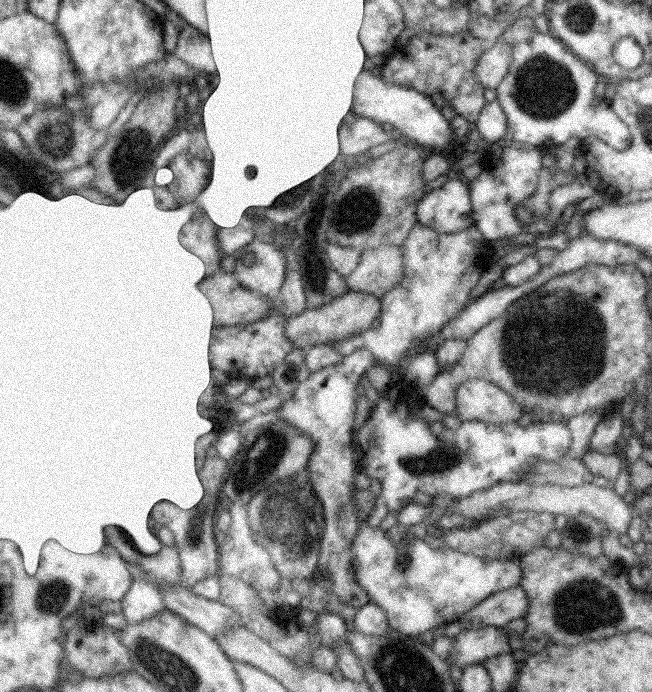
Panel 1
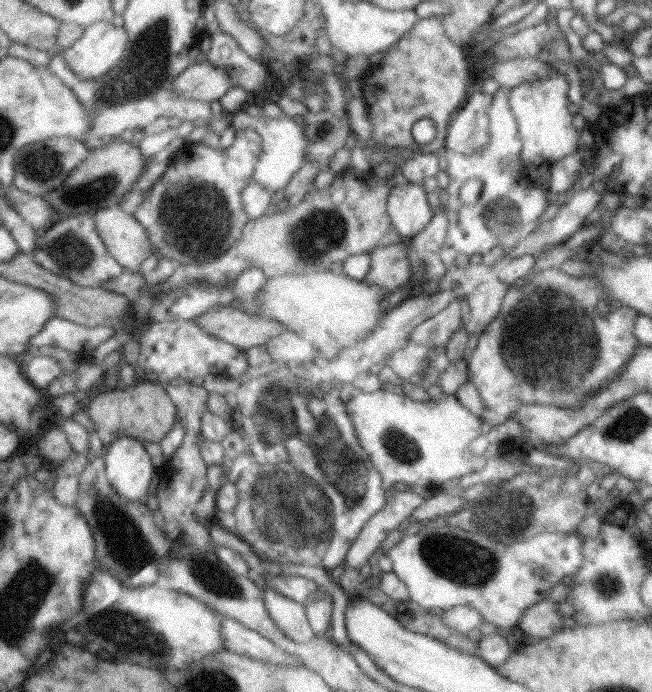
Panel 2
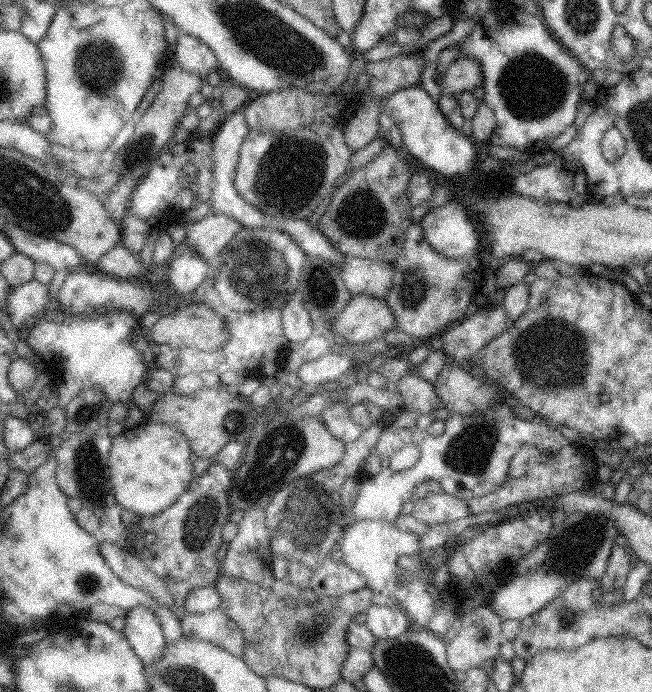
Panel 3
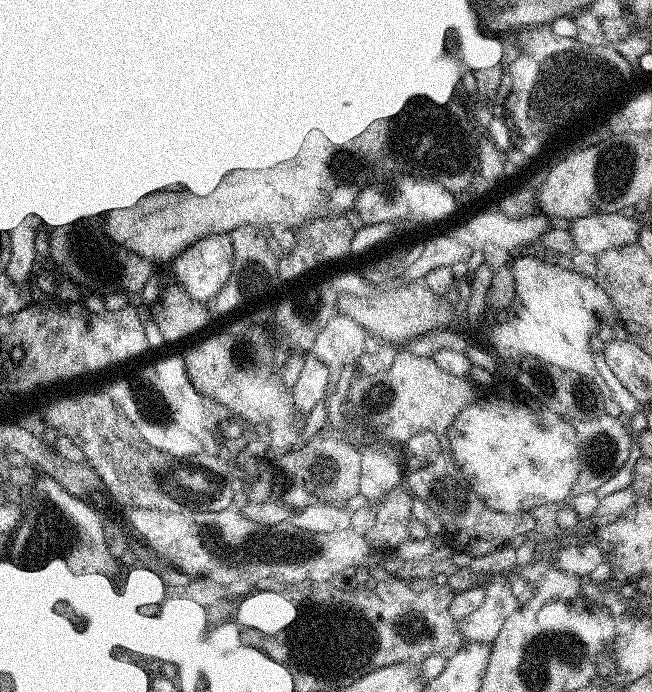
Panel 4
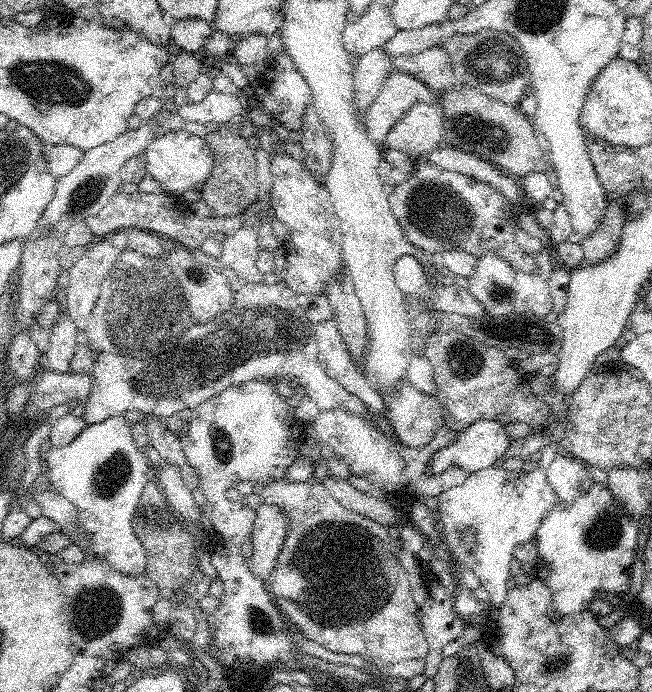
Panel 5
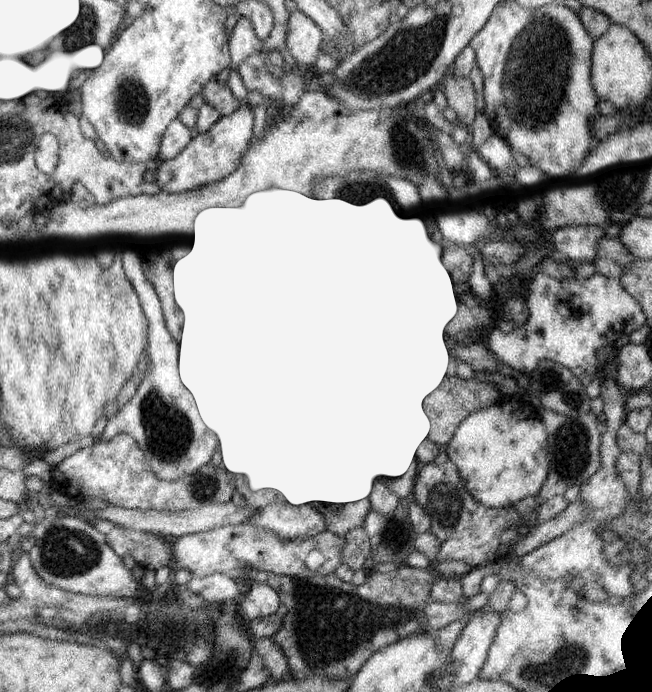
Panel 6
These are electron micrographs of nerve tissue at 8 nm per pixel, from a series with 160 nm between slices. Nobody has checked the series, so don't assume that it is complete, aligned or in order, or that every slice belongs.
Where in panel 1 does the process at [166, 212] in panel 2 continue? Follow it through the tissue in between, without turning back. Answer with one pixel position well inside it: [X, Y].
[193, 242]

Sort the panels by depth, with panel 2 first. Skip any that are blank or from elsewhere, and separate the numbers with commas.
2, 5, 1, 3, 6, 4

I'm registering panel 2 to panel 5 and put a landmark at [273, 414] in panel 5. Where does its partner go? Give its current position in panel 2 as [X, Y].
[395, 406]

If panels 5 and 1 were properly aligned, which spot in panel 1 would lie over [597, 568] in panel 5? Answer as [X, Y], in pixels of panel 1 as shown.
[579, 93]

